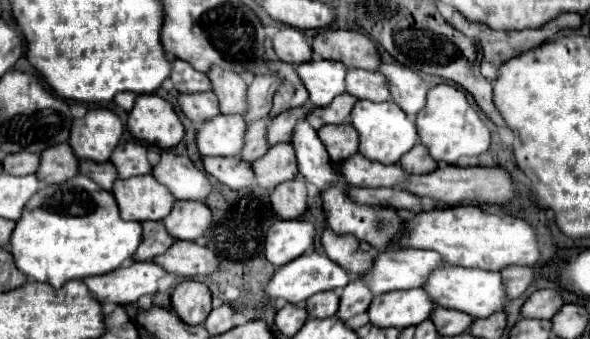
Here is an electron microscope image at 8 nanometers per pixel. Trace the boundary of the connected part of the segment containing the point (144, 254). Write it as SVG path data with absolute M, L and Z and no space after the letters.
M142 222L142 244L134 252L132 260L152 260L158 254L164 254L172 246L174 238L166 232L162 222Z

